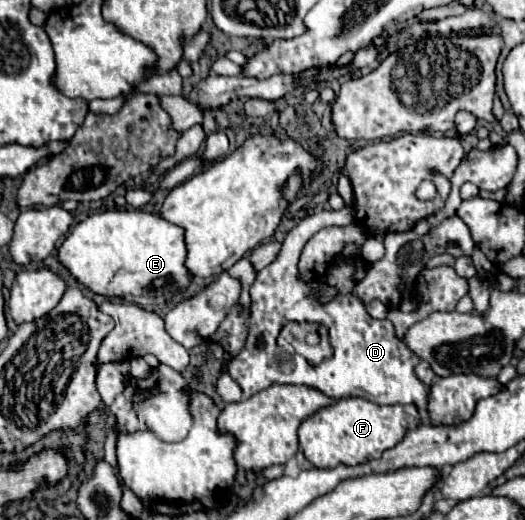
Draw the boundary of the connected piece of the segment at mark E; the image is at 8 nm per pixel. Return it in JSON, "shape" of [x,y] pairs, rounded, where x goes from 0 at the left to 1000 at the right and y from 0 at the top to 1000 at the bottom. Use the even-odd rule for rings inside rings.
{"shape":[[[215,402],[173,412],[158,427],[143,431],[109,477],[109,496],[131,519],[135,535],[170,554],[177,565],[192,565],[206,575],[229,573],[265,588],[314,588],[318,577],[345,565],[345,554],[360,550],[364,527],[352,515],[352,492],[349,442],[314,427],[307,415],[269,402]]]}

